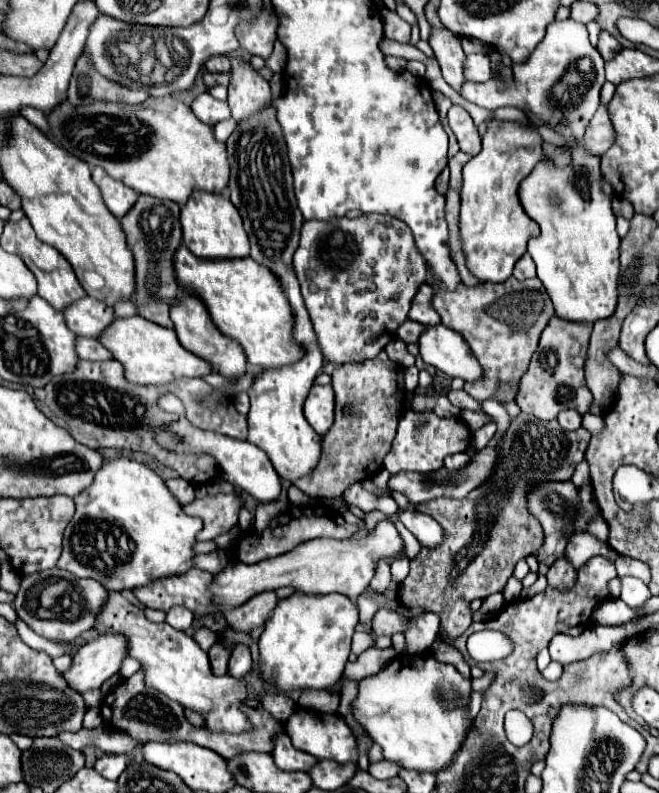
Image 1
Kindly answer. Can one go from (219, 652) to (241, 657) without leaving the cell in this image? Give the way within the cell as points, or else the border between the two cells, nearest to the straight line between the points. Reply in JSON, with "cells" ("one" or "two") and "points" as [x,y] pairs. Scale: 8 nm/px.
{"cells":"two","points":[[228,674],[229,659],[232,653],[231,649]]}

